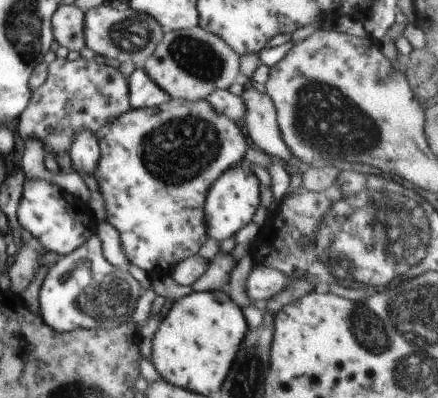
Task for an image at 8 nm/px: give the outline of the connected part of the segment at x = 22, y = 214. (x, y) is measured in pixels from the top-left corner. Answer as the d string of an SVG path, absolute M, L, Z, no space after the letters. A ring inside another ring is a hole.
M25 179L17 219L22 228L31 232L34 240L38 240L46 251L55 252L60 257L70 254L92 236L89 215L83 211L79 200L65 189L44 180Z

